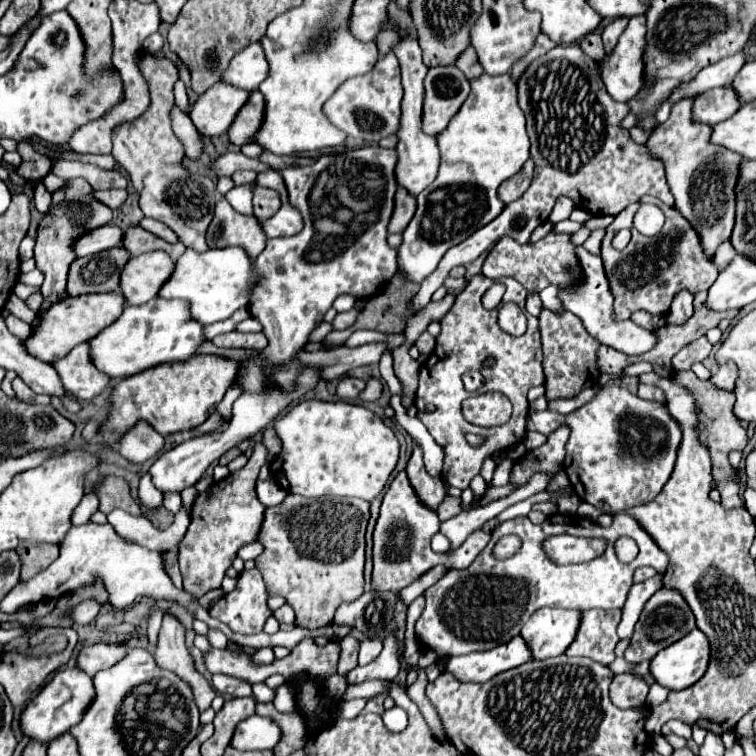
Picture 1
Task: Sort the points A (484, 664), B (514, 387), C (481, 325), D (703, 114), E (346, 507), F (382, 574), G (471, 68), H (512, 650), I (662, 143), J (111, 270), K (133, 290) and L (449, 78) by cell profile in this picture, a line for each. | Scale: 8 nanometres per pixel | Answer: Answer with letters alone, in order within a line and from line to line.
A H
B C
D
E
F
G
I
J
K
L

